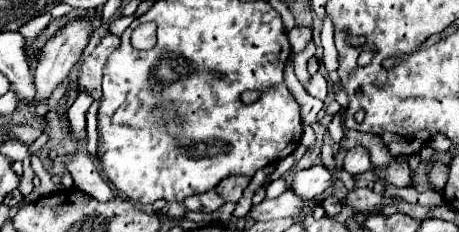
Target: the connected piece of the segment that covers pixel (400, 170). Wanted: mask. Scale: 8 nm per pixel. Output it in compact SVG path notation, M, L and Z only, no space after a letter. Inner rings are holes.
M408 162L403 164L391 163L384 171L378 173L380 177L384 177L388 183L396 185L396 187L408 187L410 183L410 169Z

